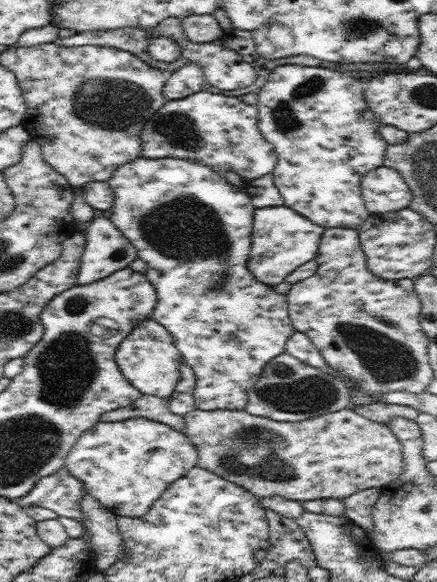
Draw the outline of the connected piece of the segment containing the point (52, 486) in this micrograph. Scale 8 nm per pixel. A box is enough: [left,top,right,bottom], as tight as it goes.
[18,466,87,525]

